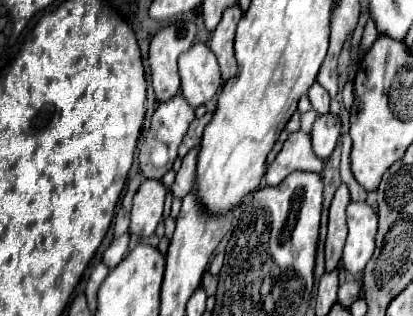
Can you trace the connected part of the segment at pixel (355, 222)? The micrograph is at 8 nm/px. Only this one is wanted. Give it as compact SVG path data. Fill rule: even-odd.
M351 202L347 206L347 226L349 226L349 236L341 264L351 274L359 274L365 270L365 264L369 262L375 250L377 214L367 202Z

